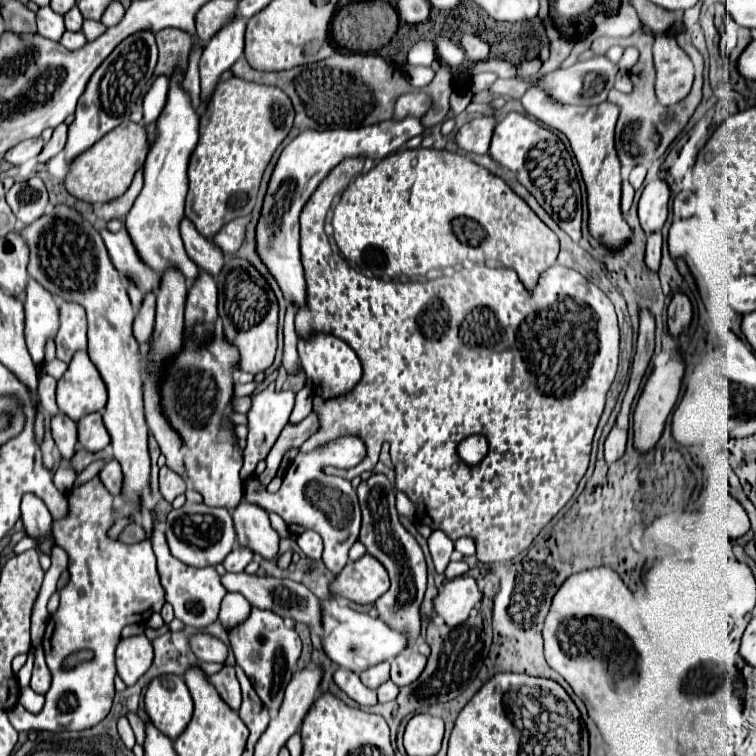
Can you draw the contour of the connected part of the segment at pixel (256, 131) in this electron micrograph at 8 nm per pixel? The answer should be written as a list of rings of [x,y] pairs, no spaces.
[[[230,78],[218,82],[206,112],[200,116],[200,140],[190,156],[188,164],[188,196],[186,196],[186,218],[190,218],[196,230],[204,238],[212,238],[226,222],[248,216],[256,204],[258,186],[262,174],[294,124],[294,108],[290,98],[276,86],[264,86],[256,82],[246,82],[242,78]]]

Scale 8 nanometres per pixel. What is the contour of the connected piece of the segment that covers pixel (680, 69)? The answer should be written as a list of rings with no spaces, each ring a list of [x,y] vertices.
[[[654,36],[654,66],[656,96],[664,106],[676,104],[688,96],[694,78],[694,66],[674,36]]]

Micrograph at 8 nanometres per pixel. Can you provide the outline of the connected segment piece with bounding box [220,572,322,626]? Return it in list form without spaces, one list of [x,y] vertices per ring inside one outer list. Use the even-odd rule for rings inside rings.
[[[240,572],[226,573],[220,578],[220,582],[228,592],[240,592],[252,606],[256,606],[260,610],[272,610],[282,618],[292,618],[294,622],[302,622],[306,626],[322,626],[320,598],[316,598],[306,586],[302,586],[294,580],[278,580],[278,578]]]

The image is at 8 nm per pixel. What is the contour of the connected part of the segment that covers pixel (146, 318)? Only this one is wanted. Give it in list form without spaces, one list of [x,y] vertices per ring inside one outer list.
[[[146,294],[140,312],[134,318],[134,336],[140,344],[146,344],[154,330],[154,314],[156,314],[156,296]]]

